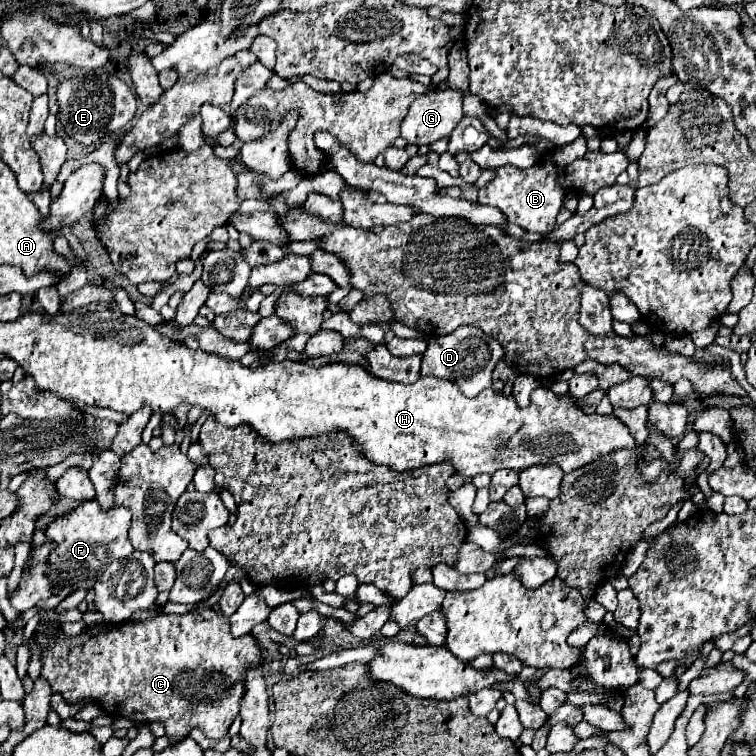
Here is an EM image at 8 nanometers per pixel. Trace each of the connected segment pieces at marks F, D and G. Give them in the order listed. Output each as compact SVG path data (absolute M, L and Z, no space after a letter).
M85 501L69 515L59 517L47 527L47 539L53 539L57 543L57 549L49 555L49 577L61 581L63 587L93 589L95 581L113 559L129 557L135 551L127 535L131 525L131 509L121 505L113 507L115 509L103 511L97 501Z
M459 327L449 335L429 339L427 345L429 347L427 347L427 351L423 355L423 363L421 363L421 375L455 381L459 385L461 393L467 397L475 397L483 389L491 387L491 383L493 383L491 371L505 357L503 347L495 339L487 337L479 327Z
M447 87L415 99L401 125L401 135L413 145L431 145L437 139L449 137L463 119L461 97L461 91Z

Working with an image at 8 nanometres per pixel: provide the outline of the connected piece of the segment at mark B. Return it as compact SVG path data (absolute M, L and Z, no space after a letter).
M589 151L583 159L577 159L567 167L557 167L551 161L551 155L547 155L541 163L529 169L503 165L497 169L497 177L485 189L479 189L479 203L497 207L507 217L509 223L515 223L529 233L547 233L555 227L555 217L561 209L565 189L593 195L601 187L613 185L617 175L623 173L625 169L627 169L627 157L619 151L611 155L603 151Z

